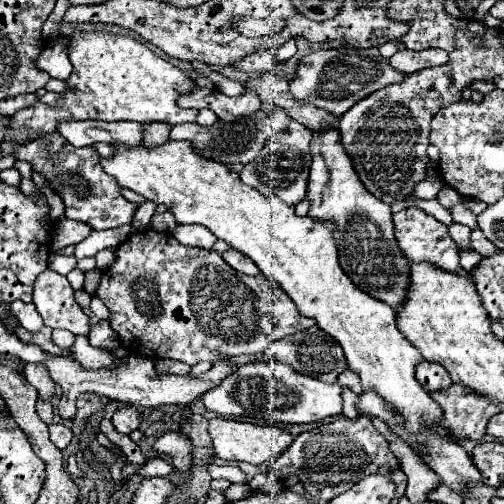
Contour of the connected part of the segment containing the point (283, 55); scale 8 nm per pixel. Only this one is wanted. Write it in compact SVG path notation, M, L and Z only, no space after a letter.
M290 38L288 42L284 42L284 44L278 48L276 58L278 58L278 62L284 62L284 60L290 60L294 54L296 54L296 42Z

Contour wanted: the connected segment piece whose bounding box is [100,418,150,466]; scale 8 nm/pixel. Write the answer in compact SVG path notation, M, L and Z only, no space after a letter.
M102 420L100 422L100 432L112 442L112 444L116 444L126 456L128 456L128 460L130 462L136 462L136 464L140 464L140 466L144 466L150 458L148 456L144 456L142 452L140 452L140 446L136 444L136 442L132 442L128 436L124 436L124 434L118 434L114 428L112 428L112 422L110 420Z

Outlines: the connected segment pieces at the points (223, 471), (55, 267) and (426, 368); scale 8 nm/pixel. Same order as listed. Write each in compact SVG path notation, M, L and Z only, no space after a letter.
M208 464L208 472L210 472L212 478L222 478L222 480L228 480L232 484L246 484L248 482L246 472L242 472L238 466L230 466L230 464L224 464L224 466Z
M50 256L50 262L48 262L48 268L52 272L58 272L58 274L68 274L70 270L76 268L76 258L74 256Z
M422 360L416 366L416 378L428 392L446 390L452 386L452 378L448 376L448 372L444 372L444 368L440 364L432 364L428 360Z

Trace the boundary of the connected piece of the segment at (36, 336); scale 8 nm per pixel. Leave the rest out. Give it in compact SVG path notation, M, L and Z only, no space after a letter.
M18 326L15 333L23 342L28 342L40 346L43 350L56 355L67 356L70 354L69 349L61 349L52 342L52 329L44 326L40 332L28 332L25 328Z

